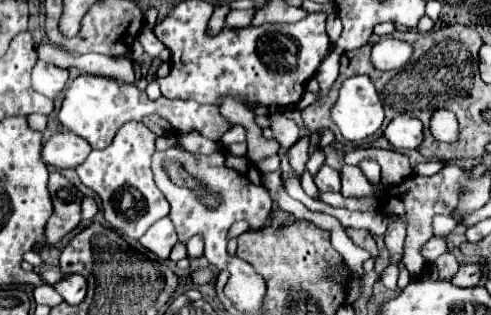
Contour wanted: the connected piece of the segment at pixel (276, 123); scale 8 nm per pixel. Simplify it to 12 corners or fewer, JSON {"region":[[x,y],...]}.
{"region":[[269,115],[273,137],[289,149],[301,135],[293,119]]}

